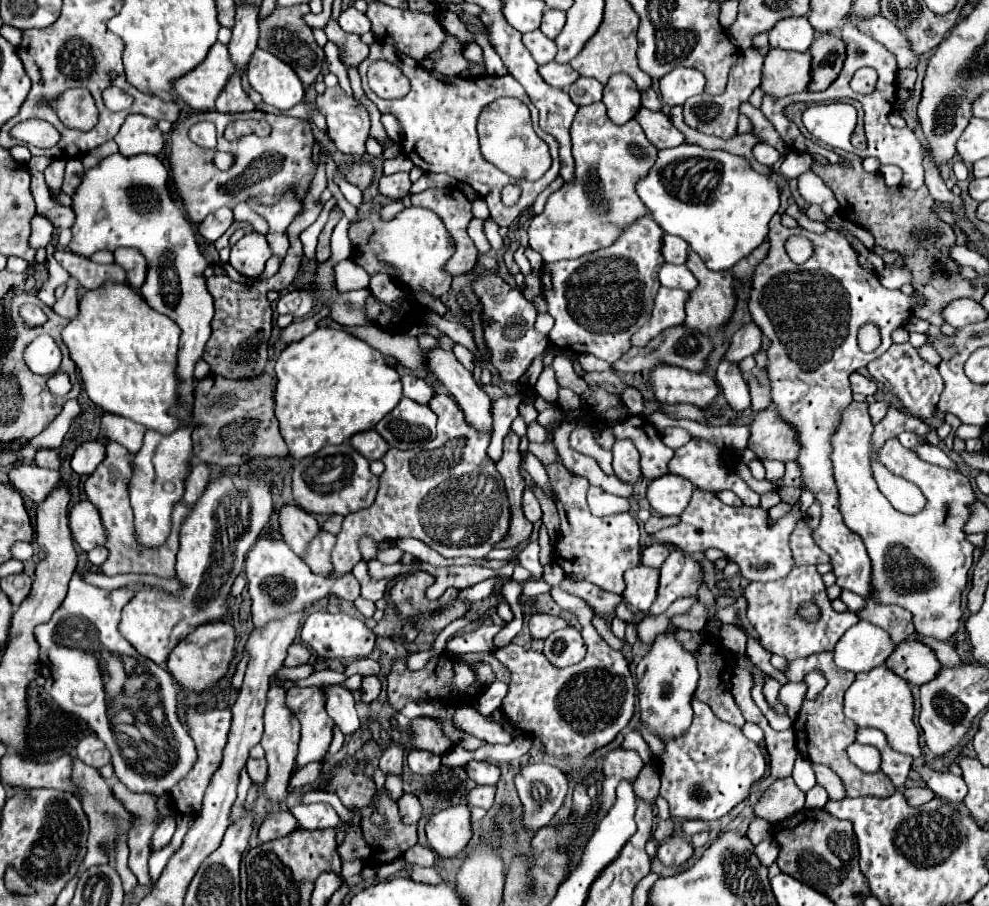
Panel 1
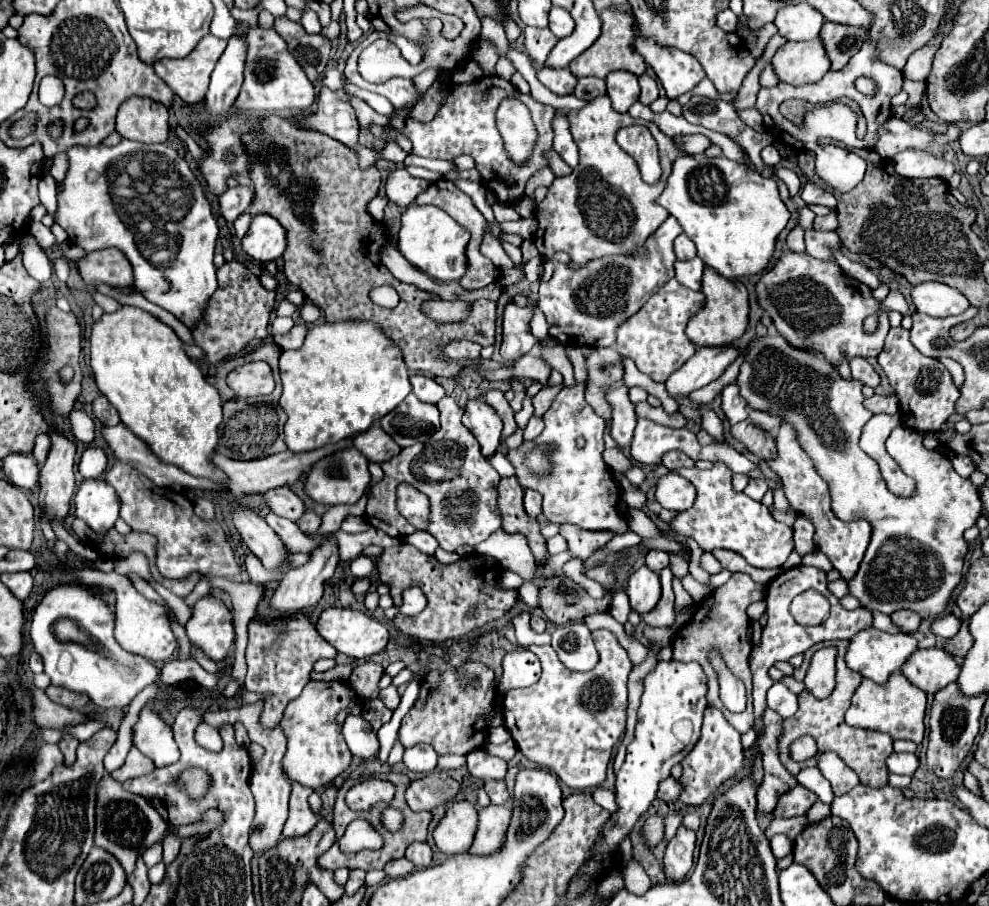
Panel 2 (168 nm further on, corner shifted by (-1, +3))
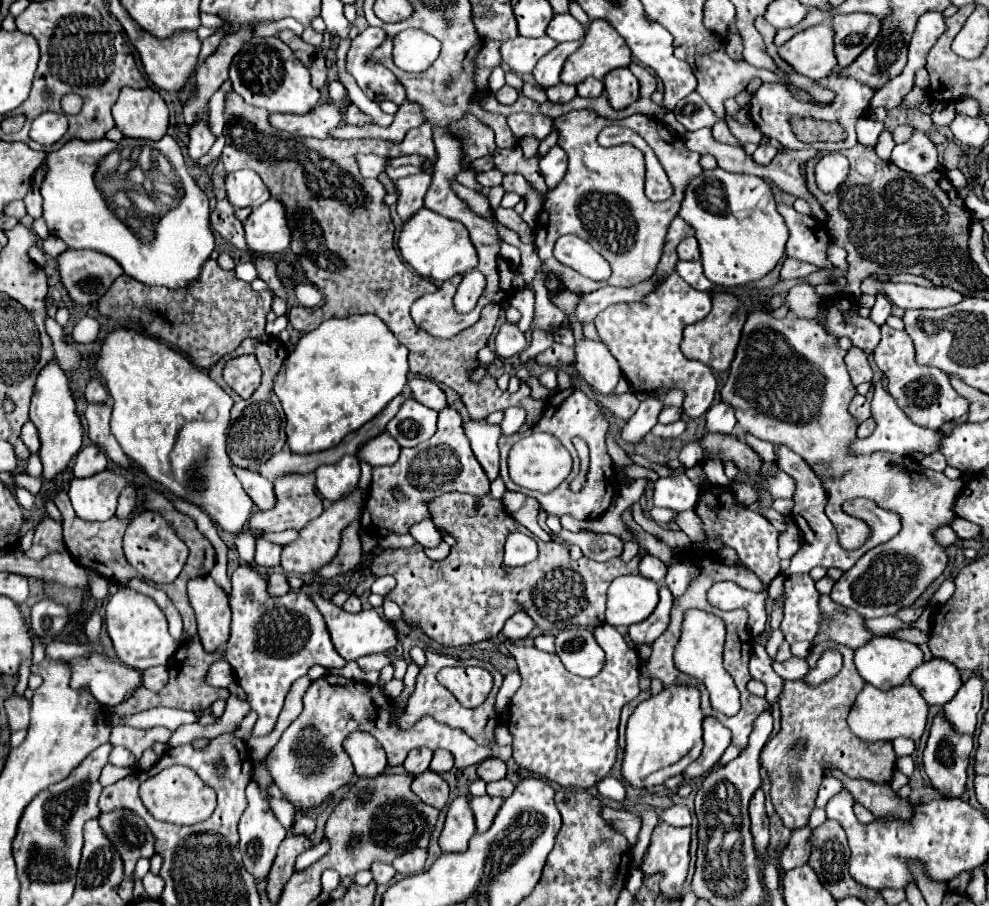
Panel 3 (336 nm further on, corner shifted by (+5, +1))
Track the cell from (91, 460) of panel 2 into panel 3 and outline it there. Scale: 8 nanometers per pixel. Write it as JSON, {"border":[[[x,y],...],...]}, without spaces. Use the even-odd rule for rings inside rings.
{"border":[[[90,444],[76,454],[74,468],[72,468],[76,478],[94,476],[96,472],[102,472],[102,470],[106,470],[106,454],[98,446]]]}

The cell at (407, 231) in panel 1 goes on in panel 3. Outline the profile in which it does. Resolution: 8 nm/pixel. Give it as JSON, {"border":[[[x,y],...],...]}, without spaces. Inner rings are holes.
{"border":[[[420,208],[408,222],[398,238],[398,248],[402,258],[424,278],[434,282],[444,282],[456,274],[482,274],[478,270],[478,256],[470,242],[468,230],[450,218],[444,218],[428,208]]]}

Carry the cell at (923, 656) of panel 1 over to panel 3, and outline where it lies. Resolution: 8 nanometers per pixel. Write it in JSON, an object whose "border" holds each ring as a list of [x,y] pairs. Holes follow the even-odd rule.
{"border":[[[942,658],[924,660],[916,670],[912,670],[910,682],[930,706],[944,706],[962,686],[960,670]]]}

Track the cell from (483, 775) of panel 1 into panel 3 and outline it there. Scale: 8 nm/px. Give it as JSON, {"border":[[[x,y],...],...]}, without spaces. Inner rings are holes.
{"border":[[[488,758],[484,762],[478,764],[476,768],[478,778],[482,778],[484,782],[492,782],[492,780],[502,780],[506,776],[506,764],[498,758]]]}

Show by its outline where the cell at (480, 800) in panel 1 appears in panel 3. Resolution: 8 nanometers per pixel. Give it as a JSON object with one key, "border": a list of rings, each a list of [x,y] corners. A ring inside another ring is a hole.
{"border":[[[506,778],[496,780],[496,782],[488,782],[486,786],[486,794],[488,796],[500,796],[500,798],[508,798],[514,792],[514,784]]]}

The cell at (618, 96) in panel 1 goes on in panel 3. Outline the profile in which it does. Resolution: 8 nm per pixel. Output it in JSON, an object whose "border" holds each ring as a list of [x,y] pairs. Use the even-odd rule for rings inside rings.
{"border":[[[628,68],[612,70],[602,82],[606,86],[608,102],[614,110],[624,110],[638,100],[638,80]]]}

